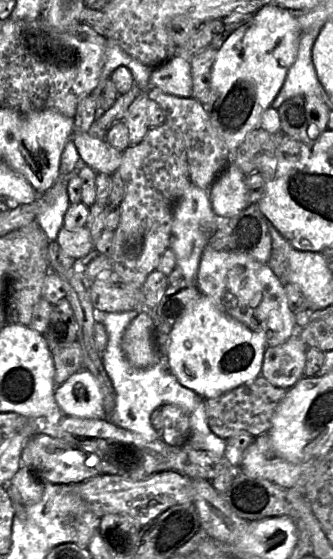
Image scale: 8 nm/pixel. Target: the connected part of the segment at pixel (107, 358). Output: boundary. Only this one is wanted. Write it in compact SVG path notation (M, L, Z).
M95 309L96 320L105 326L108 342L102 353L102 362L105 372L110 379L114 393L115 406L110 420L116 426L128 429L139 434L144 439L153 441L161 439L161 432L155 430L151 424L151 414L164 404L173 404L180 407L190 417L190 437L188 447L195 450L209 451L218 457L224 457L226 440L218 437L209 427L205 399L193 390L183 386L177 378L165 371L160 362L147 369L138 369L126 359L122 350L123 335L131 323L142 310L105 312Z

